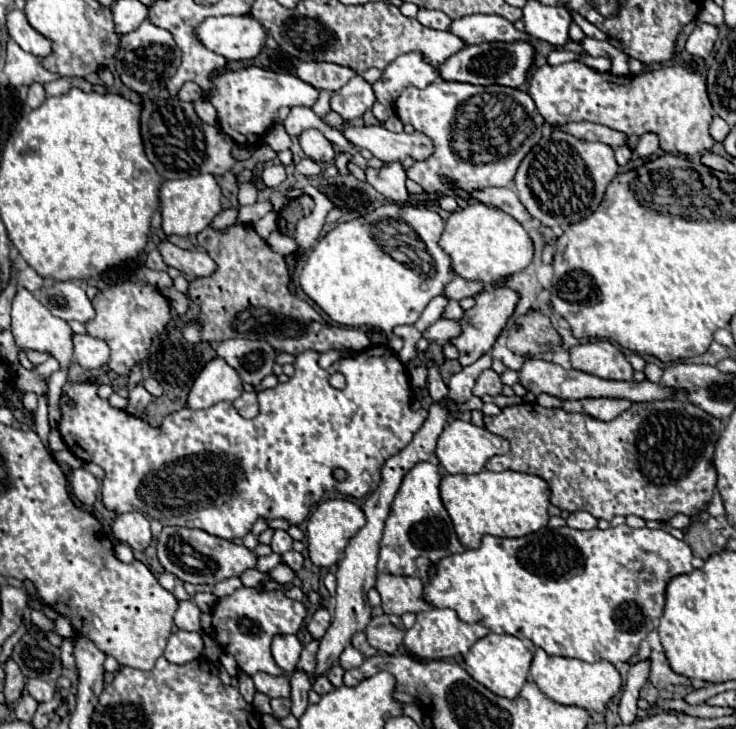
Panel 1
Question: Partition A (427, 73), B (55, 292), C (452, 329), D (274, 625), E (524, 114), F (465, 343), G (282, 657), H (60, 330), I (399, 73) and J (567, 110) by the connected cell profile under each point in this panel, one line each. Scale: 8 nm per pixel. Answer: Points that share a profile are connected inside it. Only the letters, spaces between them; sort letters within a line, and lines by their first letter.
A I
B
C
D
E
F
G
H
J

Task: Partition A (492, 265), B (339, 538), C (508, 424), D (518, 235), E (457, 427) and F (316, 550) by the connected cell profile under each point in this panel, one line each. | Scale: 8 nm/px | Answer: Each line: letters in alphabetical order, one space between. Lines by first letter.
A D
B F
C
E

